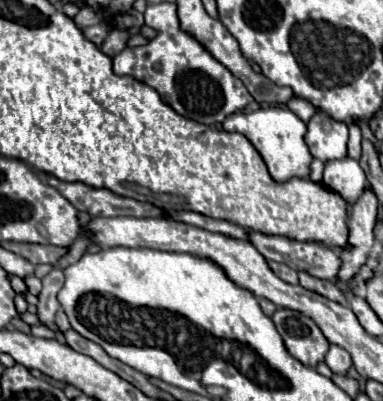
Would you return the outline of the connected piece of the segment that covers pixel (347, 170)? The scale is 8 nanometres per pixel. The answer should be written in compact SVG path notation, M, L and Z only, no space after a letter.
M340 158L340 160L328 160L324 164L324 184L344 196L348 204L354 204L356 196L366 186L366 176L360 164L352 158Z

